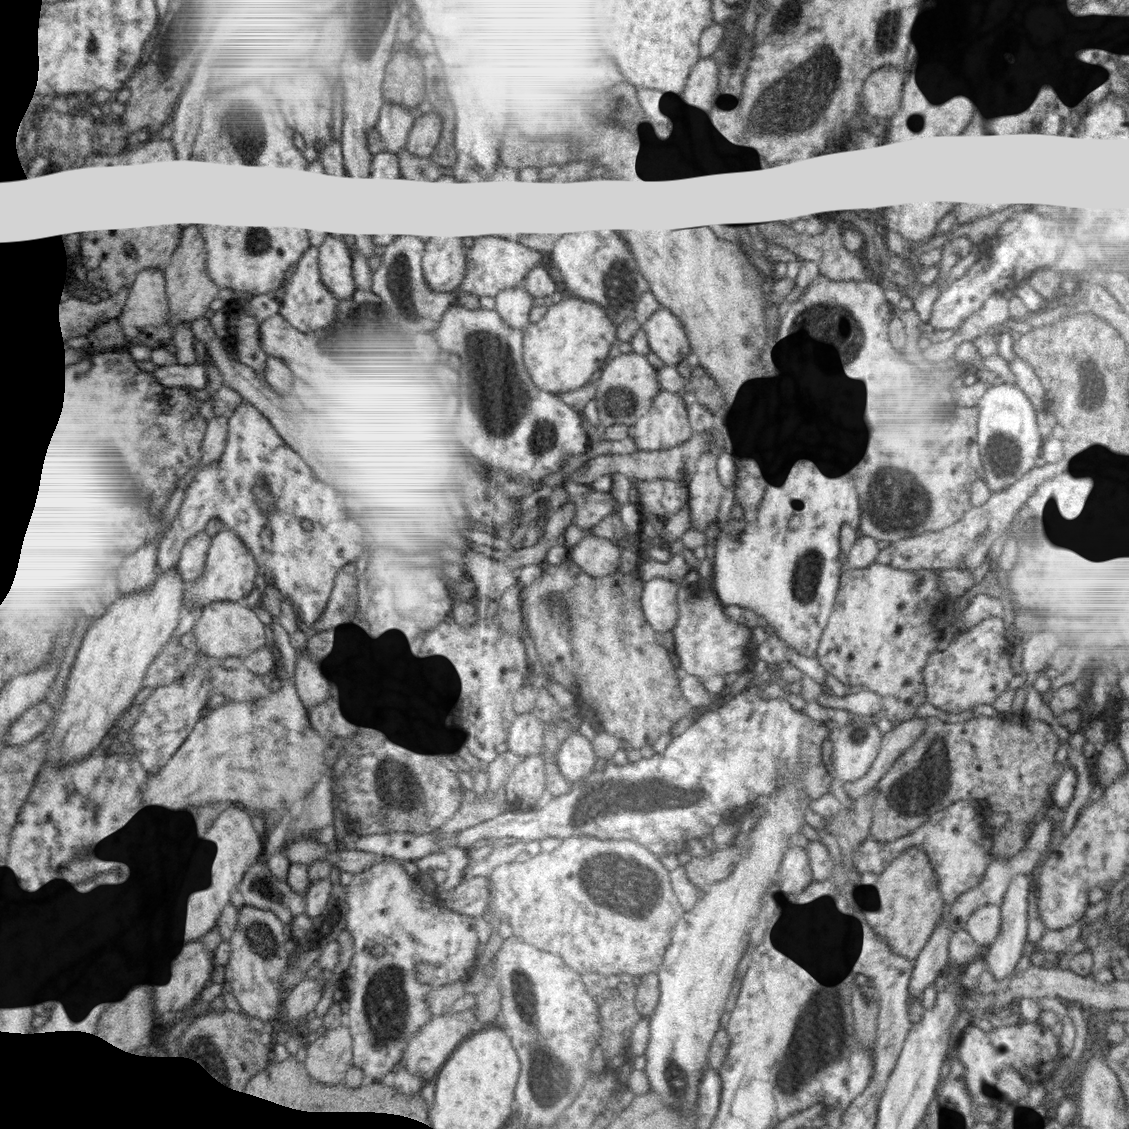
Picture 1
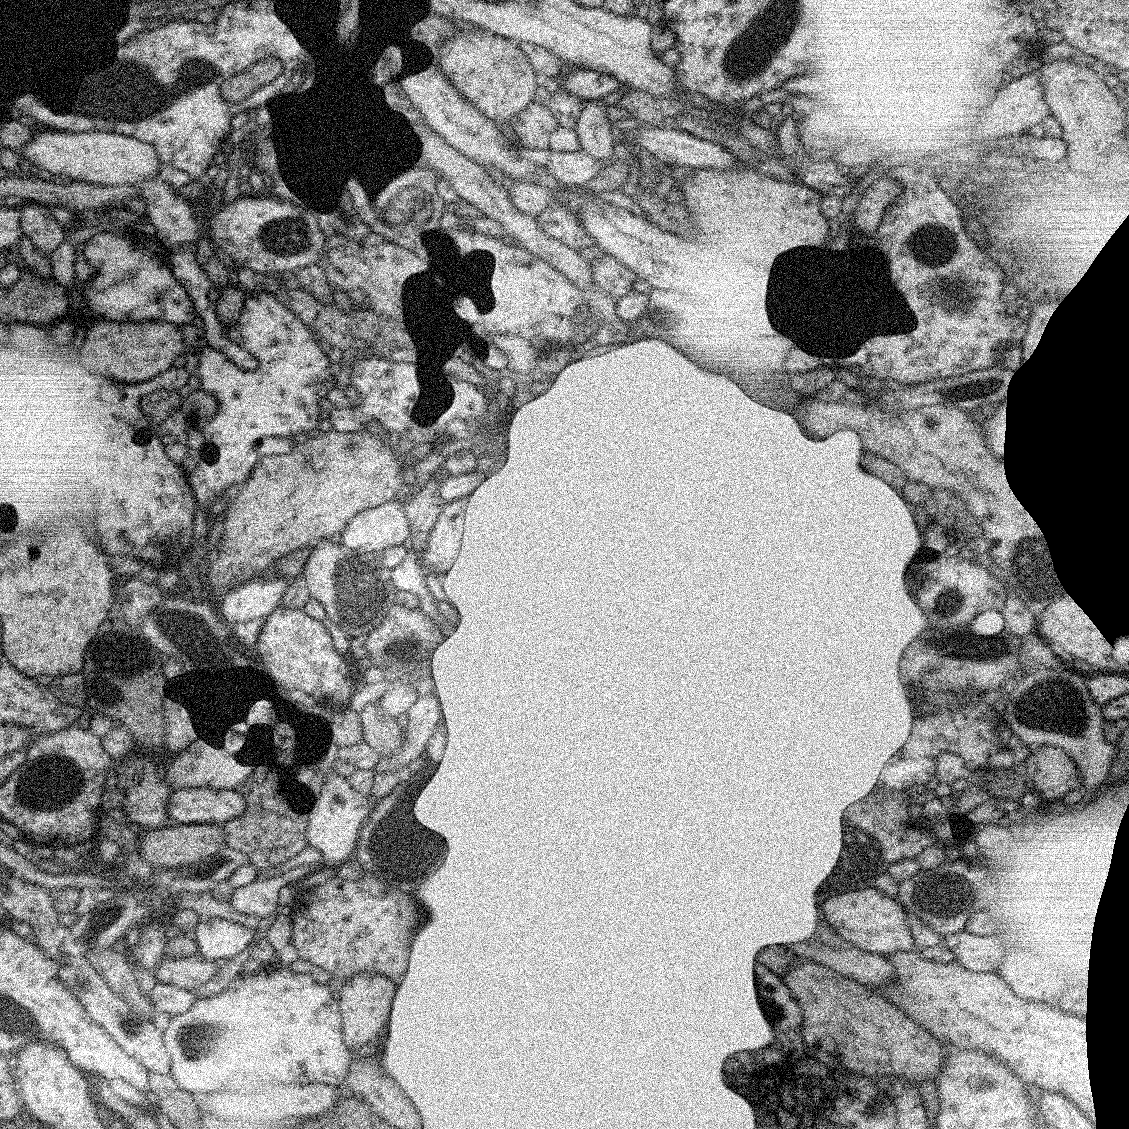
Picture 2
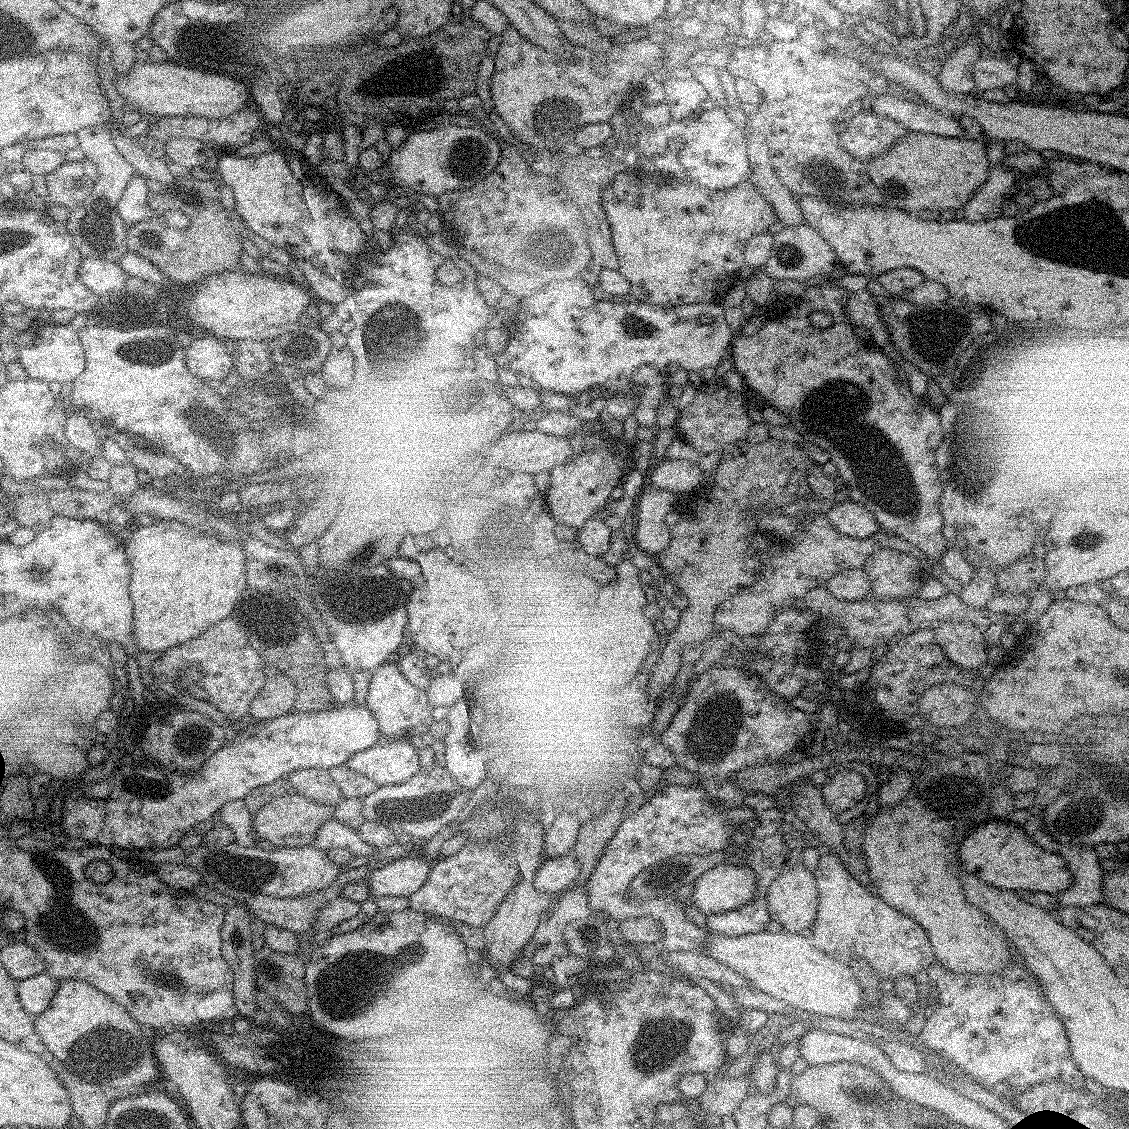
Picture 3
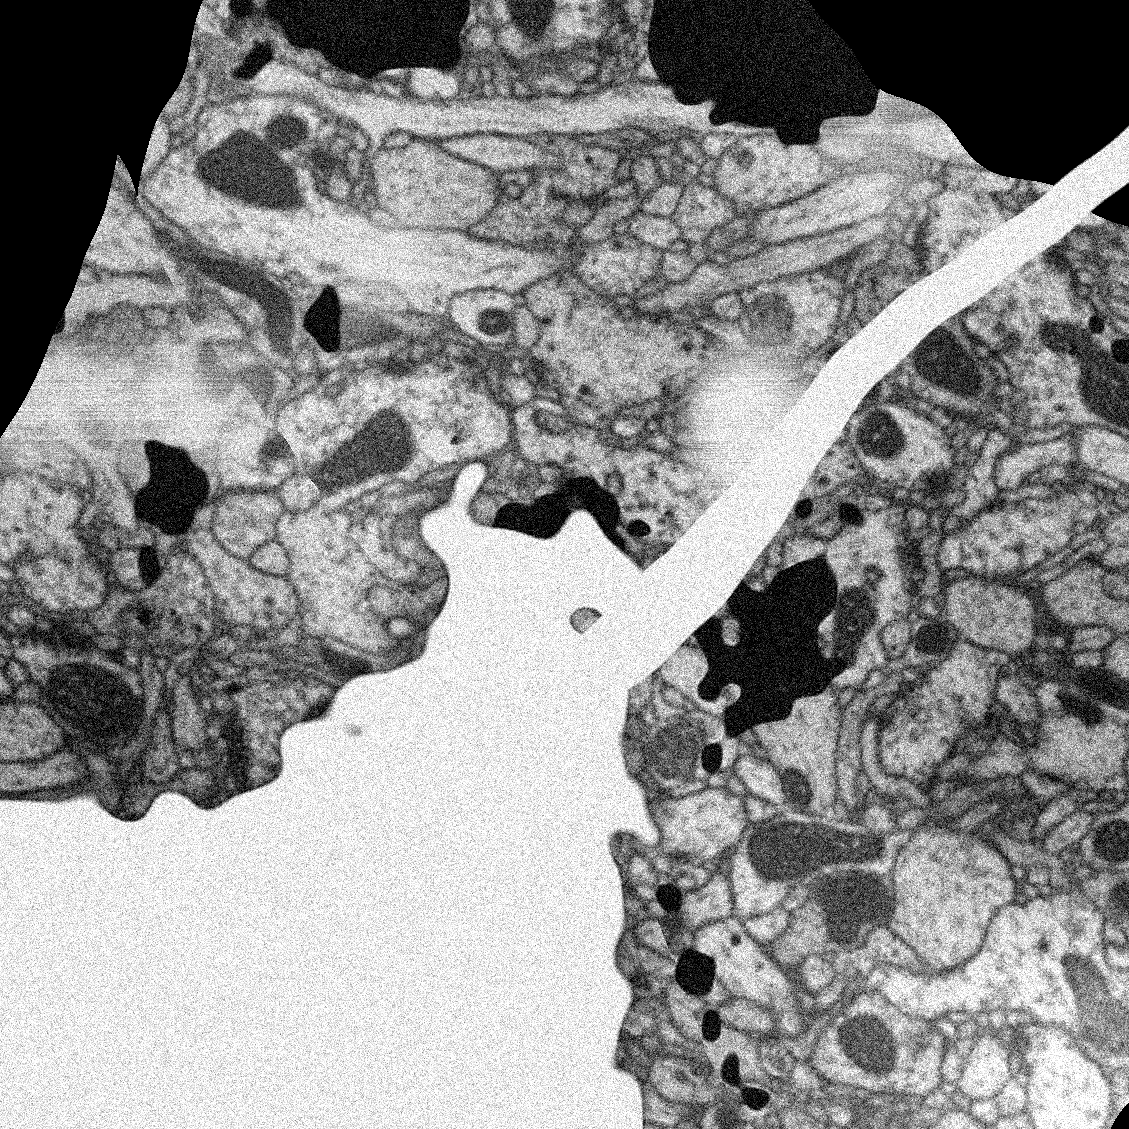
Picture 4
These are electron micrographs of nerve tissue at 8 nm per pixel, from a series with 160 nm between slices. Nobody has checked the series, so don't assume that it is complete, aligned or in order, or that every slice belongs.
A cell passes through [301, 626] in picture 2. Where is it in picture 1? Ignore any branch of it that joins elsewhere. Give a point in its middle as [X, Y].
[559, 353]

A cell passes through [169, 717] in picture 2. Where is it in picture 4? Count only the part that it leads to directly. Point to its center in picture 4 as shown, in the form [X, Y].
[764, 928]

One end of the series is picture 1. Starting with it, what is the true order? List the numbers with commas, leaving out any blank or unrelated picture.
1, 3, 4, 2

